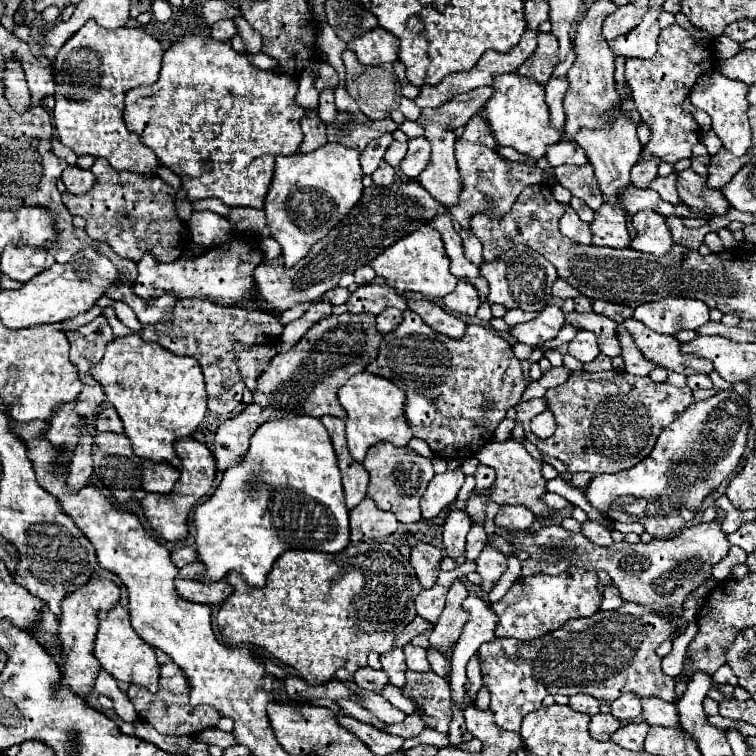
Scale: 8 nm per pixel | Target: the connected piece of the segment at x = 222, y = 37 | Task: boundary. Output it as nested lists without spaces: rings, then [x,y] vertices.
[[[223,19],[221,23],[211,25],[211,37],[217,41],[229,41],[235,33],[237,33],[237,29],[231,19]]]

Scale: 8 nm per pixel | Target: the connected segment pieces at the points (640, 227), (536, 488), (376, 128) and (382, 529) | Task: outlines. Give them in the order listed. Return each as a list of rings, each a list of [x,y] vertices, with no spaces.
[[[641,211],[633,217],[633,227],[637,235],[631,239],[629,247],[651,253],[655,257],[663,257],[671,251],[673,237],[665,217],[657,215],[655,211]]]
[[[507,439],[505,443],[489,441],[479,453],[477,459],[497,471],[497,479],[491,487],[491,501],[503,503],[503,505],[525,505],[529,507],[537,517],[549,517],[549,507],[541,501],[541,495],[545,489],[545,479],[541,475],[541,463],[535,461],[523,447],[523,443],[515,439]]]
[[[339,113],[337,119],[331,125],[327,125],[327,141],[363,151],[369,141],[378,139],[383,133],[394,132],[395,127],[397,125],[391,118],[373,121],[370,124],[359,124],[347,113]]]
[[[365,497],[351,511],[351,541],[379,541],[397,531],[399,521],[393,513],[377,509],[377,505]]]

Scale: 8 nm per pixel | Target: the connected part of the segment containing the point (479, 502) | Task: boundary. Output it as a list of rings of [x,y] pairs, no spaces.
[[[471,495],[465,501],[465,511],[471,517],[471,521],[477,525],[485,525],[485,519],[487,519],[485,509],[487,509],[487,499],[483,495]]]

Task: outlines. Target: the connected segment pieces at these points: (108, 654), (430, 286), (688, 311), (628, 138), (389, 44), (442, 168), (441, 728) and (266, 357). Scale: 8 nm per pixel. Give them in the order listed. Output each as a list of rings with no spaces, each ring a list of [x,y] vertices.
[[[115,605],[109,611],[99,611],[99,631],[95,637],[95,657],[99,659],[101,667],[113,675],[117,681],[137,683],[147,687],[151,693],[157,691],[157,679],[159,679],[159,663],[155,659],[153,647],[149,647],[135,631],[129,621],[129,611],[121,605]]]
[[[423,225],[421,229],[413,231],[413,235],[405,235],[405,239],[393,243],[393,247],[385,249],[381,255],[377,255],[377,259],[373,259],[371,267],[377,275],[385,277],[385,283],[393,287],[393,291],[397,291],[399,295],[415,291],[427,297],[445,297],[453,291],[453,287],[459,281],[449,271],[449,257],[445,255],[439,231],[435,231],[429,225]]]
[[[667,297],[639,305],[633,317],[657,333],[677,335],[683,329],[705,325],[709,321],[709,307],[689,297]]]
[[[619,113],[613,127],[599,129],[599,131],[587,131],[585,129],[585,131],[579,131],[575,135],[577,145],[583,147],[589,163],[595,167],[595,177],[599,181],[599,189],[601,189],[607,203],[619,205],[619,191],[631,185],[631,175],[629,175],[631,167],[637,163],[637,159],[641,155],[641,149],[643,149],[635,129],[637,129],[637,125],[629,119],[625,119],[623,113]]]
[[[381,27],[367,31],[365,35],[349,41],[347,45],[351,51],[355,51],[357,59],[363,65],[381,65],[381,63],[395,63],[399,43],[397,37]]]
[[[477,87],[469,93],[461,93],[457,97],[453,97],[451,101],[443,103],[443,107],[435,107],[435,109],[425,109],[421,111],[417,123],[425,129],[425,139],[431,143],[431,161],[429,165],[421,171],[419,175],[419,183],[441,203],[441,205],[455,205],[459,191],[461,191],[461,177],[457,171],[457,163],[455,163],[455,155],[453,155],[453,143],[455,143],[455,129],[465,125],[479,109],[481,105],[493,95],[491,87]]]
[[[409,669],[405,676],[406,684],[401,691],[415,701],[415,709],[421,709],[425,727],[447,735],[451,721],[451,693],[447,679],[433,671],[419,673]]]
[[[233,341],[235,353],[237,353],[237,365],[241,367],[241,377],[245,379],[245,385],[255,391],[255,379],[257,375],[267,367],[271,357],[277,353],[275,345],[251,345],[245,349],[241,341]]]

